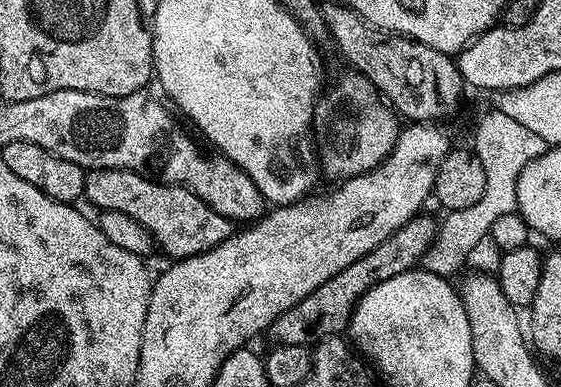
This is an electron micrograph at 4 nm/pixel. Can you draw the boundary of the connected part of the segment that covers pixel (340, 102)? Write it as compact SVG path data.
M348 71L342 84L329 94L327 92L318 107L321 164L326 165L327 175L333 177L336 183L370 173L388 160L393 146L400 139L401 130L401 118L382 96L380 90L375 89L364 74Z

